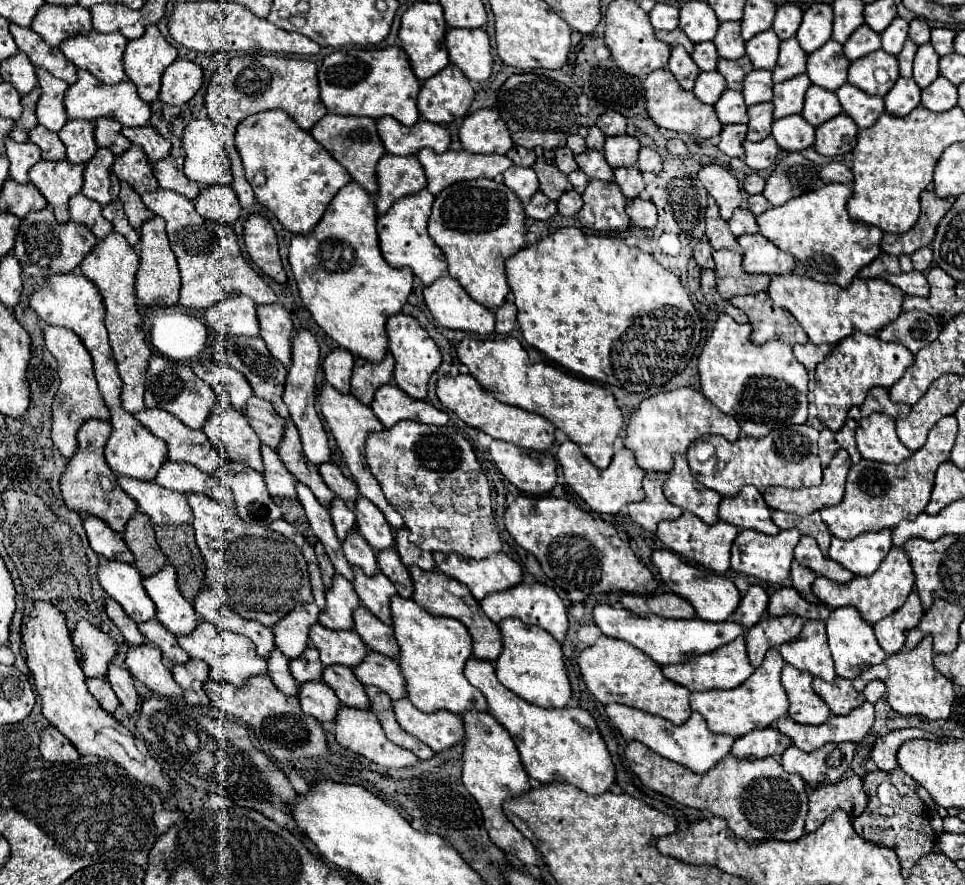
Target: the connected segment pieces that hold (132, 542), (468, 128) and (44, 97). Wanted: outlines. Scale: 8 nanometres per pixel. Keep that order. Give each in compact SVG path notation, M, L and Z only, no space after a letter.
M145 513L133 515L125 527L123 539L135 555L135 567L143 577L151 577L165 567L167 557L161 553L161 547L155 541L155 527Z
M479 109L467 115L459 127L459 141L471 153L505 155L513 147L507 125L493 109Z
M37 69L37 77L39 77L39 87L43 91L39 101L37 101L39 125L47 127L49 131L59 133L63 129L63 125L67 123L63 95L65 95L69 85L43 69Z

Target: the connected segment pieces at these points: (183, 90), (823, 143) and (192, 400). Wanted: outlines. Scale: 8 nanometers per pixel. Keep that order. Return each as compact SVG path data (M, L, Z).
M177 59L173 61L161 79L159 99L167 105L185 105L201 87L203 71L199 65Z
M839 113L837 117L821 123L815 133L815 151L821 155L843 155L855 147L857 125L851 121L849 115Z
M153 355L147 367L147 381L145 381L145 407L151 409L163 409L177 419L181 419L191 429L201 429L209 415L213 413L213 405L217 405L219 399L207 383L203 383L189 365L177 365L173 361L167 361L165 357Z

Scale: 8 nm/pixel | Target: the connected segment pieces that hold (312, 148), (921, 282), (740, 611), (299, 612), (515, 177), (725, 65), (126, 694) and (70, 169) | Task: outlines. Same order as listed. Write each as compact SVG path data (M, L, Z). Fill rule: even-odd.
M265 111L241 121L235 131L235 147L257 201L295 235L311 233L333 195L351 181L349 173L329 155L329 151L325 151L309 131L297 127L297 123L283 111ZM257 171L265 173L265 185L253 183Z
M883 271L881 279L899 287L907 295L919 295L919 297L929 295L929 283L921 271L909 271L909 273L899 273L899 275Z
M751 585L749 591L743 595L743 599L731 619L741 623L745 629L749 629L763 619L767 605L769 605L769 595L765 593L765 589L759 585Z
M315 603L299 605L297 609L293 609L293 613L289 613L289 617L283 617L283 621L273 627L275 645L289 659L301 657L309 647L309 629L317 623L317 617L319 609Z
M513 165L505 171L505 185L521 199L523 205L539 189L539 181L537 181L535 171L531 167L517 167L517 165Z
M719 57L719 61L717 61L717 71L725 77L729 89L733 89L733 91L741 91L743 77L745 77L745 73L751 73L753 67L749 65L747 57L741 57L741 59L735 59L735 61L721 59L721 57Z
M109 665L109 673L107 673L107 681L111 685L111 689L115 691L115 695L121 701L121 707L133 715L139 707L139 695L133 683L133 677L129 673L129 669L121 669L117 665Z
M39 161L29 169L29 179L53 207L57 223L65 225L69 221L69 199L83 185L83 167L69 161Z

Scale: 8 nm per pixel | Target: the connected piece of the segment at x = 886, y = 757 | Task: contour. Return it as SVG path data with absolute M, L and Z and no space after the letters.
M897 729L887 733L885 737L879 737L873 751L871 751L871 759L877 763L879 769L883 771L893 771L899 767L897 763L897 751L905 741L911 739L939 739L933 733L921 731L921 729Z

